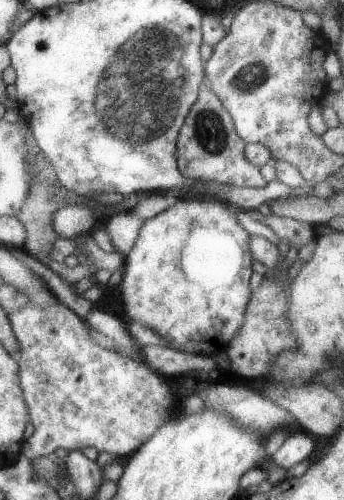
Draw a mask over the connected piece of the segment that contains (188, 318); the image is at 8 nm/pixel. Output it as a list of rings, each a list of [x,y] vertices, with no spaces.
[[[191,195],[177,198],[175,205],[165,211],[147,218],[138,231],[137,239],[127,255],[124,255],[124,267],[122,268],[121,295],[124,303],[125,315],[129,319],[142,323],[154,334],[162,338],[166,345],[175,348],[177,351],[188,354],[199,354],[212,356],[213,354],[225,353],[229,340],[238,332],[244,320],[244,313],[247,302],[250,298],[249,276],[251,275],[251,263],[253,263],[248,246],[249,234],[237,223],[231,206],[214,198],[203,198],[202,196]]]

